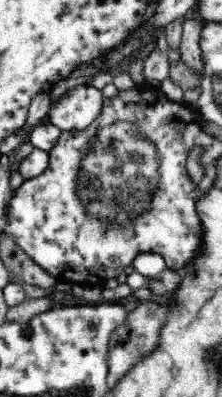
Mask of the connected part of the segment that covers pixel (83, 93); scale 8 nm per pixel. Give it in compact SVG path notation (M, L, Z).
M71 87L51 103L48 121L67 132L84 129L99 114L103 99L95 87Z

